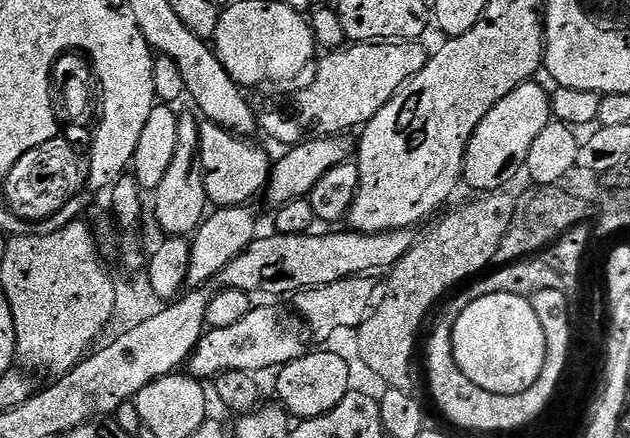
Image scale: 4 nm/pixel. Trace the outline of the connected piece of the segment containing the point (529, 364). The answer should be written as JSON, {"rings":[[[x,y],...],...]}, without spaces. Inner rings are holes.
{"rings":[[[487,294],[482,300],[474,300],[458,316],[452,325],[452,347],[456,367],[478,388],[491,394],[521,394],[538,380],[546,364],[546,332],[538,312],[531,301],[522,294]]]}

